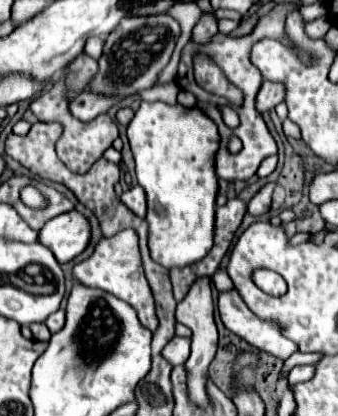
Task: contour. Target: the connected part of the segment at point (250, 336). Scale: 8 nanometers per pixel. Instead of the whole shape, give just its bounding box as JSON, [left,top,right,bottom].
[219,291,297,361]

